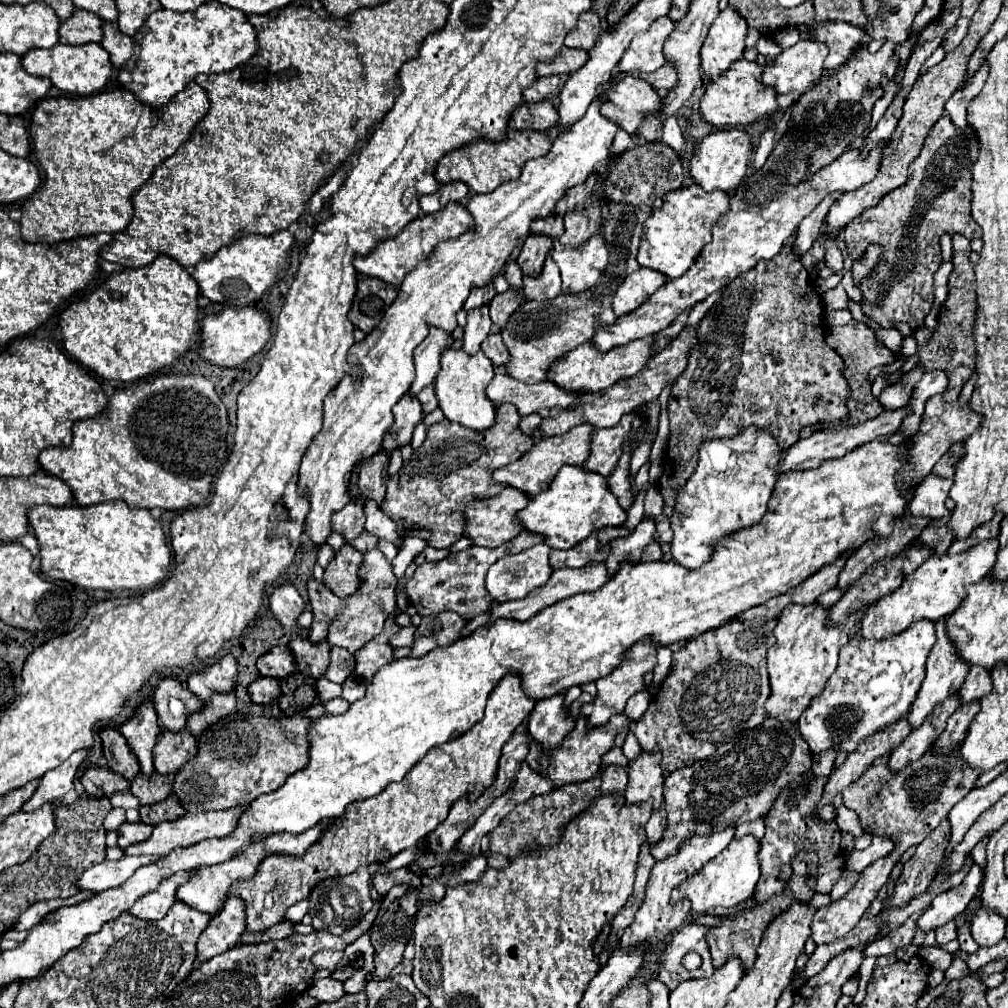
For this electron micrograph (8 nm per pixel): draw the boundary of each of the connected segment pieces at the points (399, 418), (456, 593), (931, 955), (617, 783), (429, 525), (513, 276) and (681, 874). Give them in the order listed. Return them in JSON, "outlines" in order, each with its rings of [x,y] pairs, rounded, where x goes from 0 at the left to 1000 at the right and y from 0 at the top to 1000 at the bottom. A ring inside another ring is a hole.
{"outlines":[[[[405,388],[401,390],[399,398],[391,402],[391,420],[389,426],[385,426],[379,443],[387,449],[393,443],[399,443],[409,438],[409,428],[419,416],[419,404],[417,398]]],[[[516,529],[514,533],[510,533],[508,537],[502,537],[500,541],[492,543],[492,545],[478,545],[478,543],[464,543],[456,549],[446,549],[444,553],[440,553],[438,557],[431,557],[431,559],[419,559],[413,563],[411,572],[405,576],[403,580],[403,588],[407,598],[413,602],[415,610],[423,612],[423,610],[433,610],[438,606],[450,606],[454,608],[460,616],[470,614],[476,608],[482,608],[486,604],[486,590],[480,586],[480,572],[482,566],[488,559],[492,559],[494,555],[498,555],[500,551],[506,549],[516,549],[520,545],[524,545],[526,541],[536,539],[538,533],[530,533],[526,529]]],[[[915,938],[913,939],[913,943],[911,943],[911,947],[915,949],[915,951],[919,951],[919,955],[923,955],[925,959],[929,959],[929,961],[935,961],[935,963],[938,963],[940,959],[942,959],[942,955],[944,955],[944,947],[942,945],[938,945],[935,939],[931,939],[931,938]]],[[[597,759],[597,763],[593,765],[593,771],[597,773],[597,779],[595,779],[597,787],[615,789],[621,783],[623,765],[621,761],[615,761],[615,759]]],[[[500,400],[500,402],[494,402],[492,420],[482,428],[470,428],[470,426],[458,424],[458,422],[442,418],[442,416],[438,416],[433,422],[427,422],[423,426],[423,436],[421,436],[419,443],[415,447],[411,447],[407,459],[399,461],[399,465],[395,467],[397,475],[393,479],[391,479],[391,475],[385,475],[383,493],[377,501],[377,505],[395,521],[395,529],[399,529],[399,525],[401,525],[405,533],[407,531],[417,533],[427,543],[435,543],[435,545],[442,545],[450,537],[454,537],[458,533],[458,505],[460,505],[460,501],[470,495],[484,495],[484,493],[494,491],[500,485],[500,481],[494,481],[488,477],[488,467],[512,457],[514,453],[518,453],[522,447],[528,445],[530,438],[526,438],[524,432],[514,428],[514,418],[516,416],[514,416],[512,406],[508,402]],[[415,525],[423,525],[429,531],[415,531]]],[[[506,259],[506,261],[502,263],[500,275],[504,277],[506,283],[510,283],[510,287],[516,289],[516,295],[518,295],[518,269],[516,269],[516,265],[514,265],[512,259]]],[[[722,818],[718,824],[712,826],[704,826],[704,828],[688,828],[688,830],[681,830],[681,834],[677,834],[677,838],[673,840],[673,844],[657,854],[651,854],[651,858],[647,860],[643,878],[641,878],[641,888],[639,894],[635,898],[635,902],[631,904],[631,910],[627,914],[627,918],[619,924],[615,938],[619,941],[627,941],[631,936],[643,934],[645,938],[653,938],[655,932],[659,932],[661,928],[665,928],[667,924],[671,924],[675,918],[681,916],[683,912],[683,902],[685,902],[685,894],[677,892],[675,896],[667,898],[665,896],[665,886],[667,882],[677,876],[681,870],[687,870],[687,866],[690,866],[700,854],[704,854],[706,850],[710,850],[716,842],[720,842],[720,838],[726,834],[730,824],[730,818]]]]}

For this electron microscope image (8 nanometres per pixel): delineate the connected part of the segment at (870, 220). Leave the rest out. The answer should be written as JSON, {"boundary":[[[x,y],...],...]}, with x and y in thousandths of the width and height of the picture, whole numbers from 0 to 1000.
{"boundary":[[[935,116],[923,128],[917,142],[919,154],[925,148],[917,172],[903,174],[899,184],[883,189],[867,207],[861,207],[837,227],[845,259],[855,257],[861,243],[875,245],[869,267],[853,281],[853,305],[863,318],[875,322],[877,326],[883,326],[887,318],[915,324],[927,297],[925,275],[935,261],[931,241],[933,233],[952,231],[962,237],[974,233],[968,219],[962,215],[962,168],[970,158],[970,138],[966,136],[966,130],[960,126],[952,130],[944,124],[942,116]]]}

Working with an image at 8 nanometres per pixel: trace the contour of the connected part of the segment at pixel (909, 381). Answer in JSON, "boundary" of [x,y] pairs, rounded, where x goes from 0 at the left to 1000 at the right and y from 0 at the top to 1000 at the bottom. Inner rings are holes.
{"boundary":[[[905,366],[905,368],[899,370],[889,382],[879,384],[879,386],[873,390],[873,394],[871,394],[873,402],[875,402],[879,408],[897,404],[899,398],[903,396],[903,386],[905,386],[907,378],[911,378],[911,374],[915,374],[915,370],[917,370],[915,366]]]}

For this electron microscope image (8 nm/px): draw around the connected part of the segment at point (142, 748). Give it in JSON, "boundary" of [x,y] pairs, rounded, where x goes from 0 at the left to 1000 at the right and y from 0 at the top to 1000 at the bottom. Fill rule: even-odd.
{"boundary":[[[141,695],[135,703],[135,709],[119,719],[119,727],[125,731],[133,749],[137,751],[141,767],[153,767],[151,743],[157,733],[157,711],[151,695]]]}

